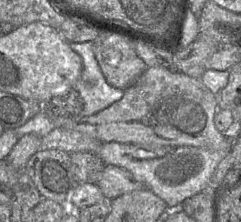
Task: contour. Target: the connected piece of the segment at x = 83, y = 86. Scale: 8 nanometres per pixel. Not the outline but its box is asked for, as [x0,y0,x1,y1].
[69,42,124,117]

